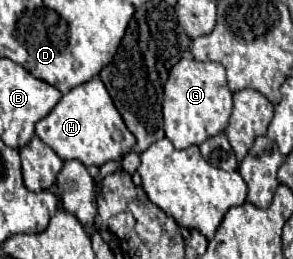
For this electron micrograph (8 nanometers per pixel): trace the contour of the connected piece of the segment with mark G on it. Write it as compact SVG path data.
M181 59L169 73L163 97L165 137L175 149L201 145L205 139L223 133L231 115L231 91L227 87L221 63L203 63L197 59Z

